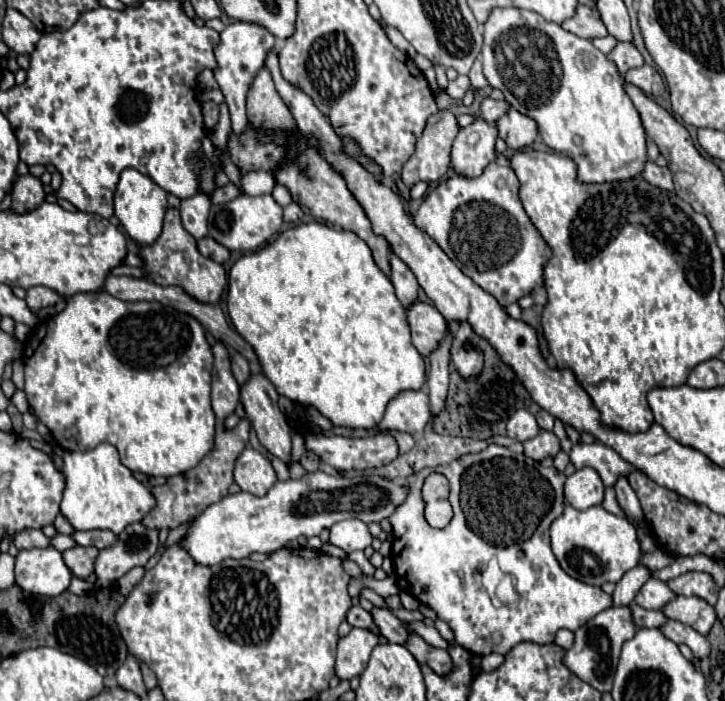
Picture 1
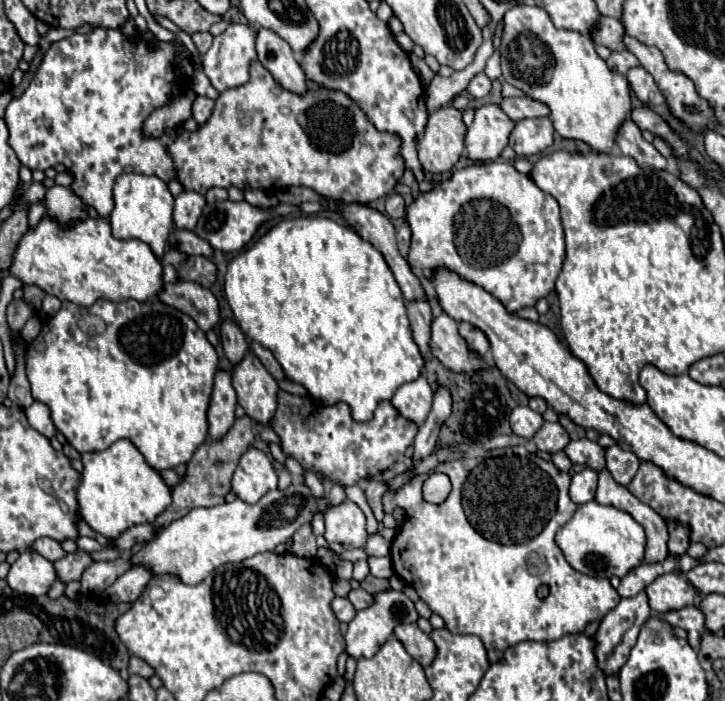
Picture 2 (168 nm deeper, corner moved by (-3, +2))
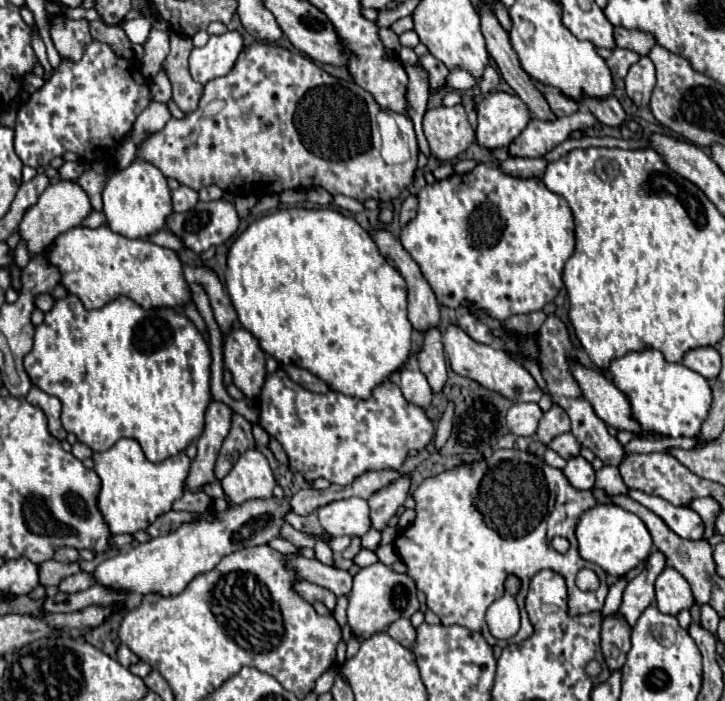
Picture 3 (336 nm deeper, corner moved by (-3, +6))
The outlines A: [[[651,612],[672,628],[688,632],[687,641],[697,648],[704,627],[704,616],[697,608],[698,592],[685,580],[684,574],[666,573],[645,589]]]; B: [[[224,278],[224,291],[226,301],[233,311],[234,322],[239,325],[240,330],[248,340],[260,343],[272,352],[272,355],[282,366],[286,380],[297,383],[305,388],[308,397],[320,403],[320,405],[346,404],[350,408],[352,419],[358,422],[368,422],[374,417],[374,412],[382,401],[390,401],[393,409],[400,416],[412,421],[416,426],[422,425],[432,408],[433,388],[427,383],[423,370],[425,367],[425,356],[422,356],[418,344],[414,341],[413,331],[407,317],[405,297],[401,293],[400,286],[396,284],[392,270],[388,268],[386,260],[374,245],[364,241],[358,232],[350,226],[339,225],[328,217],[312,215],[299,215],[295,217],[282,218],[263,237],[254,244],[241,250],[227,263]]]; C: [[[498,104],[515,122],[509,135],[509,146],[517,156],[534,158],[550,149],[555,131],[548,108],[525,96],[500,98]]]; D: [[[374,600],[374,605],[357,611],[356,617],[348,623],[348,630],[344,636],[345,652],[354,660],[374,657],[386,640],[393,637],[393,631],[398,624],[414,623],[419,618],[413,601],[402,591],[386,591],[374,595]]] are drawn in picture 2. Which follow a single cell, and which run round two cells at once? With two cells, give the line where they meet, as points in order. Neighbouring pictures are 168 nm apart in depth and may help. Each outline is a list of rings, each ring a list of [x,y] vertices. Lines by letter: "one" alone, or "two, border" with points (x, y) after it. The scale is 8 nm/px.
A: two, border (696, 604), (666, 610), (658, 615)
B: two, border (423, 374), (414, 380), (404, 382), (392, 394), (390, 400)
C: two, border (548, 117), (525, 117), (515, 122)
D: one

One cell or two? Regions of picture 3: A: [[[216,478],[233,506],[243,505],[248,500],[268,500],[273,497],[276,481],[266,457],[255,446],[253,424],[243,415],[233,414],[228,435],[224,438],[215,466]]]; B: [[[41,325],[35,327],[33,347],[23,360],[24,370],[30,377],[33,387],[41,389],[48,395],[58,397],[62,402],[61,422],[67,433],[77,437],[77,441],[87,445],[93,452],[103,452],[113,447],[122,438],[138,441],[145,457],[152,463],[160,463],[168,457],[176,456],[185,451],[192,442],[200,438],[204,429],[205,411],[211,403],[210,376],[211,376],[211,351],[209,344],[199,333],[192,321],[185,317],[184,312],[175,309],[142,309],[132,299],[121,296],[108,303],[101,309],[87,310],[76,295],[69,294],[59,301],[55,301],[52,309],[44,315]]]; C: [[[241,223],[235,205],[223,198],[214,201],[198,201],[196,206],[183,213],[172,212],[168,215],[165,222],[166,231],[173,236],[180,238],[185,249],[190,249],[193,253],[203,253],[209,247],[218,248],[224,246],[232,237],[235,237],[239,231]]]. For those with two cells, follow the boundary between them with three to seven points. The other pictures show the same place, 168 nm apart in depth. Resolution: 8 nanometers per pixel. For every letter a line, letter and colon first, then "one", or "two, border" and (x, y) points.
A: two, border (255, 447), (248, 449), (218, 481)
B: one
C: one

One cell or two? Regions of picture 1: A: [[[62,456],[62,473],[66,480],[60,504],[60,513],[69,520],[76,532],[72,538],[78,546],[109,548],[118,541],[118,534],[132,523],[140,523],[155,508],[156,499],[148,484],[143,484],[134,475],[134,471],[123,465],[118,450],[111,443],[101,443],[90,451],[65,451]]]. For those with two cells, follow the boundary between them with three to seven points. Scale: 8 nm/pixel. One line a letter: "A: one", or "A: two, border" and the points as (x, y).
A: two, border (76, 531), (107, 529), (117, 534)

